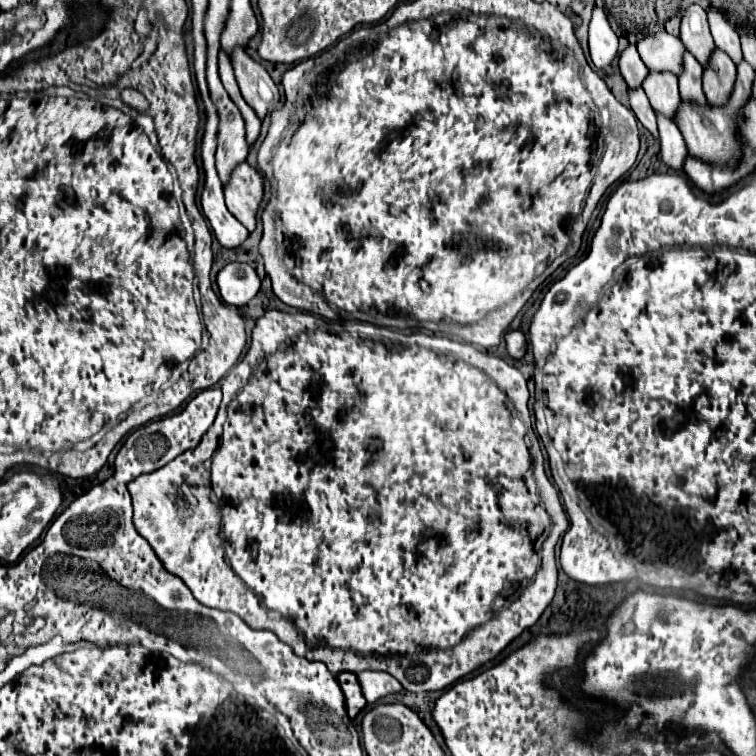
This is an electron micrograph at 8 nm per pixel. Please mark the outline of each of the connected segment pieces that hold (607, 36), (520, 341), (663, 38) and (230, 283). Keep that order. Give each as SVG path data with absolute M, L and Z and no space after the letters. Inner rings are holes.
M599 6L593 8L589 24L589 52L597 68L607 68L617 54L617 36L609 24L607 12Z
M515 330L515 332L507 332L505 334L505 344L507 344L507 352L511 358L523 358L525 350L527 350L527 340L523 336L523 332Z
M659 30L651 36L645 36L637 42L641 60L649 70L669 70L673 74L681 72L681 54L683 44L677 36L671 36L665 30Z
M231 262L217 274L219 294L227 304L245 306L261 286L257 272L243 262Z

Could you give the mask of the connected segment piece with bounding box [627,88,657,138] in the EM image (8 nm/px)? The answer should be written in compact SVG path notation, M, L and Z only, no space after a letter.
M629 88L629 104L631 104L631 110L635 112L637 120L657 138L657 122L655 122L655 114L653 114L653 108L645 96L645 92L641 88Z

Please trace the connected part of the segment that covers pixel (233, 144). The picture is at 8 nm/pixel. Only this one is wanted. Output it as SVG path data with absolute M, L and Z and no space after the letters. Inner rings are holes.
M211 96L219 112L219 136L217 136L217 172L221 182L229 180L231 170L247 158L249 144L245 140L245 122L239 108L229 96Z

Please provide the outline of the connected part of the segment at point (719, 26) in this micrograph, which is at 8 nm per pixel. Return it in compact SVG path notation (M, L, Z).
M707 12L707 18L709 18L709 28L711 28L711 36L715 40L715 46L725 50L731 60L737 64L743 56L741 56L741 46L739 46L739 34L737 34L737 28L735 24L731 24L727 20L727 14L725 12Z

